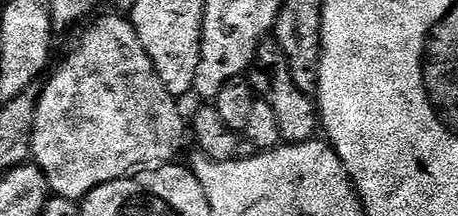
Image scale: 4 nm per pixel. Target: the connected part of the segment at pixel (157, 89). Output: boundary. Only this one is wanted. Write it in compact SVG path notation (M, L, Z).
M113 16L117 18L101 18L85 35L81 38L81 43L69 54L69 59L48 75L49 83L44 83L41 91L41 99L37 101L37 111L35 112L35 124L33 125L33 153L32 161L47 176L49 189L56 197L72 198L74 200L84 200L95 188L99 188L108 182L114 182L120 178L128 178L134 172L142 168L156 168L162 164L169 164L181 150L185 138L187 142L187 118L181 115L178 99L170 96L167 88L163 88L163 80L155 72L139 36L135 32L132 21L125 16Z

